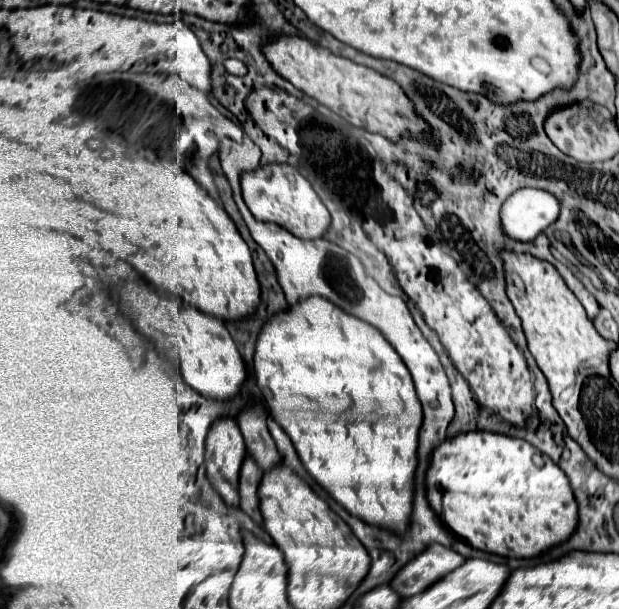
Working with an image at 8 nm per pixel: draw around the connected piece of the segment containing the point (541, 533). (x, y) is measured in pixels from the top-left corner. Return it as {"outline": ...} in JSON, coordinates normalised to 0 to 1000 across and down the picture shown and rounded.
{"outline":[[[764,709],[764,716],[742,716],[738,722],[722,722],[719,729],[712,729],[712,736],[706,742],[700,742],[700,762],[693,768],[693,782],[690,782],[690,821],[696,828],[696,834],[706,841],[706,847],[719,857],[722,867],[729,867],[742,883],[748,883],[758,897],[790,906],[790,910],[803,910],[803,913],[816,913],[816,916],[858,916],[868,913],[906,890],[913,890],[932,867],[932,831],[929,831],[929,814],[919,801],[919,788],[913,782],[913,775],[903,772],[903,765],[884,752],[884,759],[877,755],[877,765],[864,762],[864,752],[871,752],[871,739],[861,736],[855,726],[838,722],[838,719],[819,719],[819,716],[803,716],[796,709]]]}

